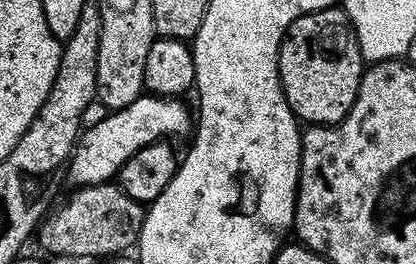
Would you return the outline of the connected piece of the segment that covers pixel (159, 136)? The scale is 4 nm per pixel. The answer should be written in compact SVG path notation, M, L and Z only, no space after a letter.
M142 93L133 103L120 111L108 113L104 120L98 121L93 127L83 128L76 140L76 148L72 150L66 168L66 179L73 188L89 187L95 183L107 183L119 176L120 167L134 153L151 143L167 140L168 135L189 134L194 119L188 116L186 108L176 97L161 97L151 93Z

